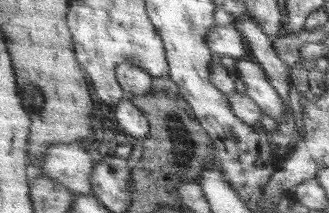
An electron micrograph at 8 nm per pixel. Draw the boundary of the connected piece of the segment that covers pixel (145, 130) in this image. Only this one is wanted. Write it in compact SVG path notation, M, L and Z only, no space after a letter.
M127 98L121 101L117 107L116 117L121 131L127 132L130 138L146 141L152 130L150 118L139 109L139 106Z

